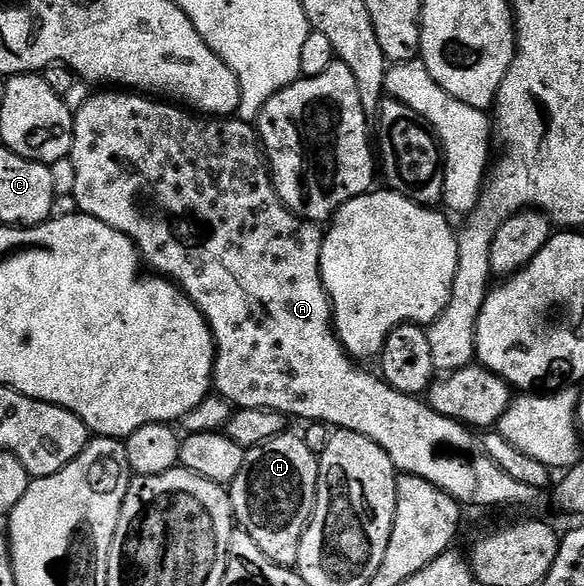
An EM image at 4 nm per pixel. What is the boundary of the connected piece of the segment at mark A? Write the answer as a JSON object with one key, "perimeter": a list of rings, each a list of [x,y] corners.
{"perimeter":[[[106,89],[103,95],[94,95],[82,108],[77,108],[74,111],[74,144],[70,150],[68,158],[72,165],[75,166],[76,183],[73,195],[78,202],[78,210],[83,215],[91,215],[100,221],[104,221],[104,225],[112,225],[112,229],[116,229],[120,233],[124,233],[134,242],[134,246],[140,256],[141,262],[146,263],[151,267],[151,272],[157,273],[161,278],[169,279],[175,287],[179,287],[193,301],[200,309],[200,313],[205,317],[206,323],[210,326],[211,333],[214,334],[214,381],[212,384],[213,390],[222,398],[227,399],[231,408],[237,409],[243,407],[244,409],[268,409],[269,411],[279,411],[284,417],[291,417],[295,415],[298,419],[310,419],[306,421],[313,421],[318,425],[329,425],[331,428],[339,431],[351,431],[352,433],[360,433],[364,437],[368,437],[368,441],[376,441],[376,445],[380,445],[380,449],[384,449],[384,453],[388,453],[388,457],[392,461],[395,471],[403,475],[415,475],[416,477],[424,477],[424,481],[432,481],[432,485],[436,485],[436,489],[444,489],[444,493],[448,493],[454,499],[457,499],[459,504],[470,507],[504,507],[509,504],[512,507],[530,507],[537,501],[540,495],[539,488],[532,485],[524,485],[521,481],[516,481],[512,477],[508,477],[508,473],[504,473],[504,469],[500,469],[500,465],[496,465],[496,461],[492,461],[487,455],[482,454],[480,450],[479,440],[476,438],[475,432],[467,427],[464,423],[458,423],[455,419],[444,417],[440,413],[436,413],[430,408],[429,402],[423,401],[421,398],[413,395],[405,395],[390,386],[382,380],[377,374],[369,375],[366,371],[361,371],[359,364],[355,362],[351,356],[346,354],[346,349],[342,342],[338,340],[338,336],[334,333],[334,312],[330,310],[330,298],[326,292],[326,286],[322,280],[322,266],[320,265],[320,253],[322,252],[322,237],[323,232],[320,230],[319,224],[310,223],[307,219],[301,219],[298,215],[293,215],[284,204],[278,195],[278,190],[274,188],[274,181],[270,173],[267,160],[264,158],[263,148],[260,146],[257,130],[251,124],[243,123],[237,117],[199,117],[197,114],[191,113],[189,110],[183,109],[178,105],[171,105],[166,101],[159,101],[154,97],[147,97],[142,93],[127,93],[122,89]]]}

